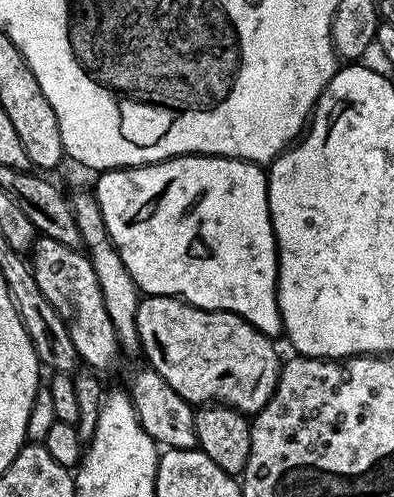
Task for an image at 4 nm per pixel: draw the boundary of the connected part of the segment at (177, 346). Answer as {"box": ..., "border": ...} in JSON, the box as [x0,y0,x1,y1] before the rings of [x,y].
{"box":[136,295,283,417],"border":[[[146,295],[139,298],[136,309],[136,329],[138,330],[138,347],[146,354],[149,366],[184,401],[192,405],[214,404],[232,407],[247,417],[253,417],[268,405],[272,393],[278,384],[282,372],[283,360],[278,359],[274,348],[275,340],[260,333],[247,319],[231,311],[209,311],[194,307],[177,295]]]}

